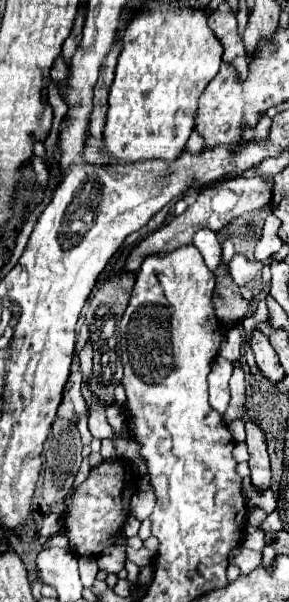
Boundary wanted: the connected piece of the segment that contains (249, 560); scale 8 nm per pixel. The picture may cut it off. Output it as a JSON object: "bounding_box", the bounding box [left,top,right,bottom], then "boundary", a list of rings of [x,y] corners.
{"bounding_box":[232,548,263,576],"boundary":[[[240,548],[236,554],[232,554],[232,564],[236,564],[240,568],[242,576],[248,576],[256,566],[262,563],[263,554],[258,554],[254,550],[248,548]]]}

